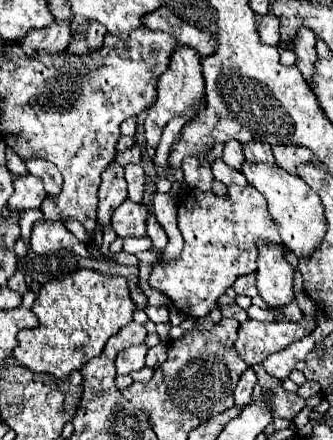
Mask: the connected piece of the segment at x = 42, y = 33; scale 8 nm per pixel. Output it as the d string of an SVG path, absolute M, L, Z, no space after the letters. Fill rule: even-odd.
M71 19L63 21L63 23L55 21L53 25L45 27L45 29L33 29L33 33L29 33L21 41L21 45L33 57L35 51L39 51L39 49L45 49L51 53L63 51L63 49L67 49L69 41L71 41Z

